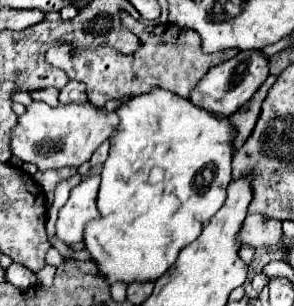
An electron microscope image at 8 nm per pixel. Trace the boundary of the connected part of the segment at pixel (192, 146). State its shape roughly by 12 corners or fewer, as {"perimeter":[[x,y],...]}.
{"perimeter":[[124,102],[82,242],[154,282],[222,208],[234,128]]}

